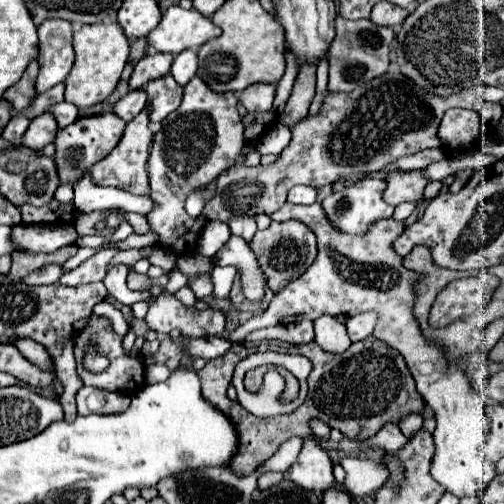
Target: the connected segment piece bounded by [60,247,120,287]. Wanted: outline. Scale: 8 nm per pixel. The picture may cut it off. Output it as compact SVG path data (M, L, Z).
M104 247L102 251L98 251L96 255L92 255L90 259L86 259L76 269L66 271L64 277L60 279L60 283L76 287L76 285L84 285L84 283L104 281L106 273L108 273L108 263L114 259L116 253L120 253L118 247Z

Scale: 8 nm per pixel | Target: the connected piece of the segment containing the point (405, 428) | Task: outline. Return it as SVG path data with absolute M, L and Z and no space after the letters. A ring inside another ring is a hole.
M410 414L406 417L403 417L400 420L399 427L400 431L408 437L408 439L412 439L423 426L423 417L418 414Z

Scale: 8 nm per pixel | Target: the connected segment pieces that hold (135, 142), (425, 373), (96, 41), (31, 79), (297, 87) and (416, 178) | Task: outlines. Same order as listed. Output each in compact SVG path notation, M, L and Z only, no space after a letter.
M142 109L132 121L128 121L122 139L118 141L118 145L110 151L110 155L106 155L102 161L98 161L92 167L92 179L98 185L112 185L112 187L120 187L128 193L134 195L144 195L148 193L148 173L146 173L146 161L148 161L148 149L152 143L152 131L148 129L148 109Z
M284 203L278 211L270 215L274 221L300 219L316 235L318 257L308 267L308 271L288 283L280 293L274 295L268 309L262 315L254 315L244 325L230 333L232 341L244 341L244 337L256 329L280 323L294 323L300 319L314 321L320 315L356 315L364 311L376 311L378 323L374 337L386 341L398 349L416 381L416 391L428 407L434 411L436 431L436 455L432 459L432 477L456 497L478 495L482 497L488 483L496 477L496 465L482 457L484 437L488 433L488 417L484 413L486 397L474 389L466 371L456 361L448 359L444 347L422 335L418 319L414 315L416 303L416 283L422 275L406 269L402 257L392 249L394 239L398 239L406 225L396 219L374 221L364 235L348 235L338 231L326 217L320 203L314 205L290 205Z
M94 23L80 25L74 31L74 51L76 61L70 75L66 77L66 101L74 103L78 109L92 107L106 101L106 97L116 89L116 83L122 75L130 53L130 41L124 35L124 29L118 23Z
M32 61L22 79L16 85L12 85L8 93L4 93L4 99L12 105L12 109L22 111L32 103L32 99L36 97L36 75L38 75L38 61Z
M302 65L284 112L279 117L279 121L289 127L306 117L315 95L315 88L316 67L312 67L312 65Z
M392 171L384 177L384 201L390 205L400 205L404 201L420 201L424 187L428 185L428 177L422 171Z

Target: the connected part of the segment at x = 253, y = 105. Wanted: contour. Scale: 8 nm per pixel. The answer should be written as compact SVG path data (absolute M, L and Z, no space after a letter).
M254 83L242 91L240 101L244 103L246 111L270 111L272 101L276 95L274 83Z

